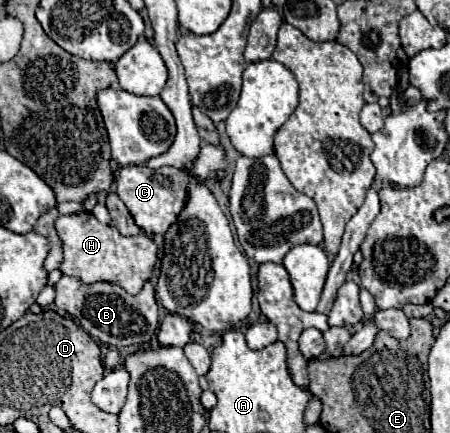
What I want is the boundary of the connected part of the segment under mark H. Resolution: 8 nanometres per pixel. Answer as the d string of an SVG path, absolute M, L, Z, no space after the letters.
M87 211L71 217L59 217L55 227L63 241L65 259L59 269L65 275L81 277L81 281L85 283L113 281L125 291L137 295L141 291L141 285L153 273L153 265L157 263L157 245L145 233L137 237L121 237L121 233L113 229L113 225L101 225Z

